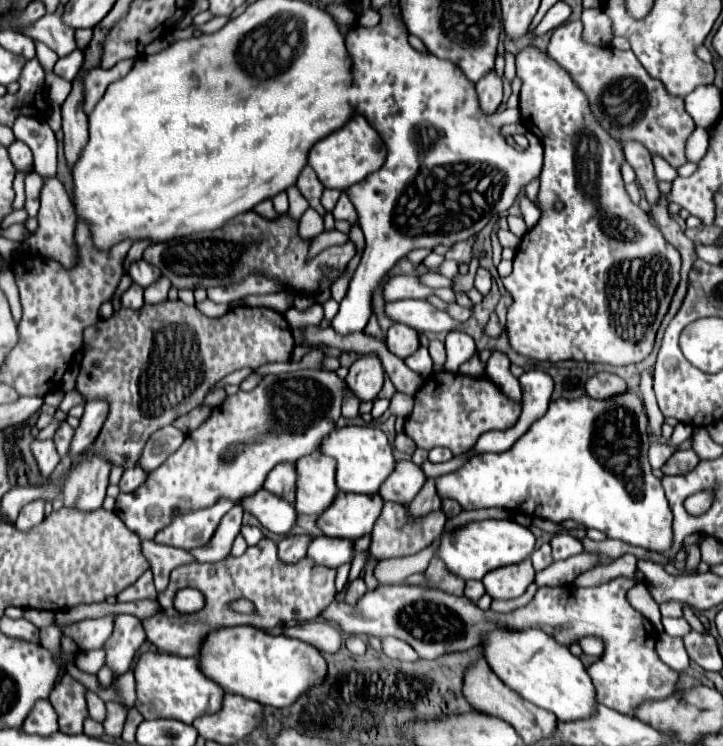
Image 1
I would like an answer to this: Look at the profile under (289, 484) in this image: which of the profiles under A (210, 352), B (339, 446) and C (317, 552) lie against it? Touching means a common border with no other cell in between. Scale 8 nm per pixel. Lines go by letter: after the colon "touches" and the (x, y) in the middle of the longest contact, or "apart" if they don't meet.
A: apart
B: apart
C: apart

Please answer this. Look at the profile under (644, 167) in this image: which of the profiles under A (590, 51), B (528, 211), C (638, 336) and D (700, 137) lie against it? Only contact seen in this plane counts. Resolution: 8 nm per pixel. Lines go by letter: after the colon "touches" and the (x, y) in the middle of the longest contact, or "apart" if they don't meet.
A: touches (641, 143)
B: apart
C: touches (623, 151)
D: apart

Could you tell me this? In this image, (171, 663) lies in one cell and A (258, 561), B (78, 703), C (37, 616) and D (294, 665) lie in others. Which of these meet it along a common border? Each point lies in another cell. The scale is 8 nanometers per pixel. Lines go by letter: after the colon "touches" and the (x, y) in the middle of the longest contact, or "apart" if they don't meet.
A: touches (175, 654)
B: apart
C: apart
D: touches (210, 677)

